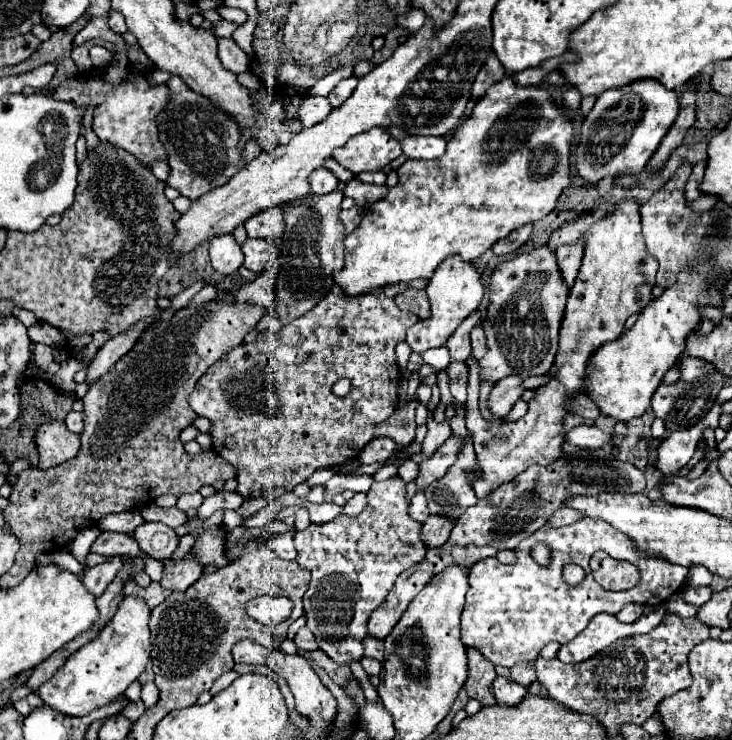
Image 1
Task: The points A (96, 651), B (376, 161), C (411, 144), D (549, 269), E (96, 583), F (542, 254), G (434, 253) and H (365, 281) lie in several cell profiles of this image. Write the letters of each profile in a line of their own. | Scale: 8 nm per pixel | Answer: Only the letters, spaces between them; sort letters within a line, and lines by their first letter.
A
B
C
D F
E
G H

